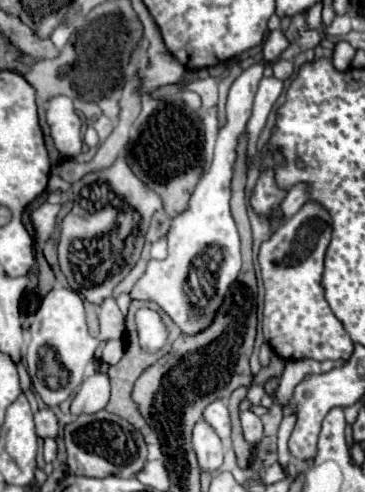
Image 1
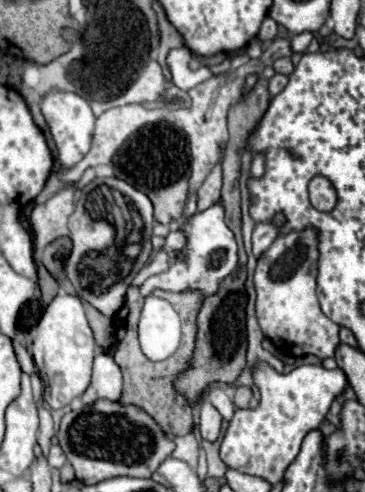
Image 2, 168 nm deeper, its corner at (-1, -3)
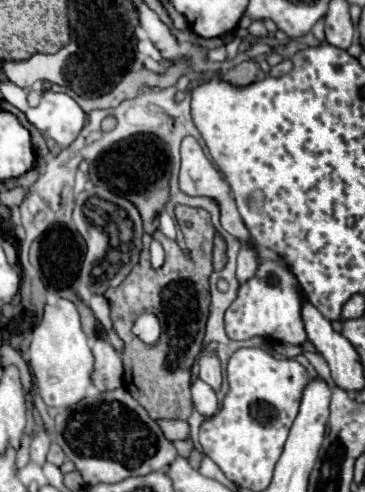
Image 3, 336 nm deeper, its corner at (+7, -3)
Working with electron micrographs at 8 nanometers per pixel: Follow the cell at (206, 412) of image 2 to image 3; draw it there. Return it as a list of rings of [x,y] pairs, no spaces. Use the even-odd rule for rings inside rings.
[[[196,379],[192,381],[192,403],[198,413],[214,415],[218,409],[216,391],[212,391],[212,387],[208,387],[208,383],[204,383],[202,379]]]

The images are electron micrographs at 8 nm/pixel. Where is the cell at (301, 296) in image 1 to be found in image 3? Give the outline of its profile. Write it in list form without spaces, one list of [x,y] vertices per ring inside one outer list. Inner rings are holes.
[[[262,261],[258,265],[256,275],[240,287],[236,301],[228,307],[224,315],[226,333],[230,339],[236,341],[252,337],[268,337],[290,345],[302,345],[306,341],[306,331],[300,317],[300,309],[302,309],[302,295],[290,267],[280,261]]]

